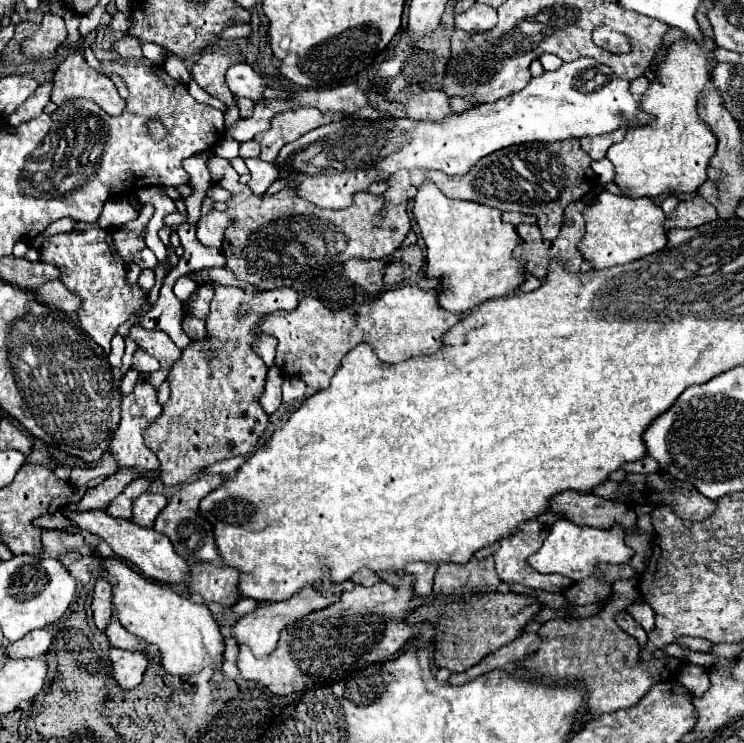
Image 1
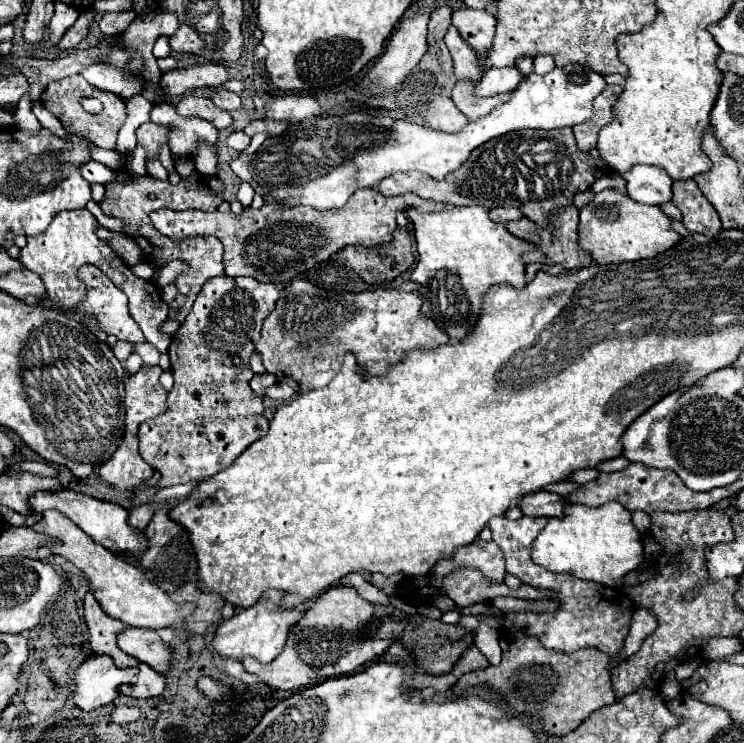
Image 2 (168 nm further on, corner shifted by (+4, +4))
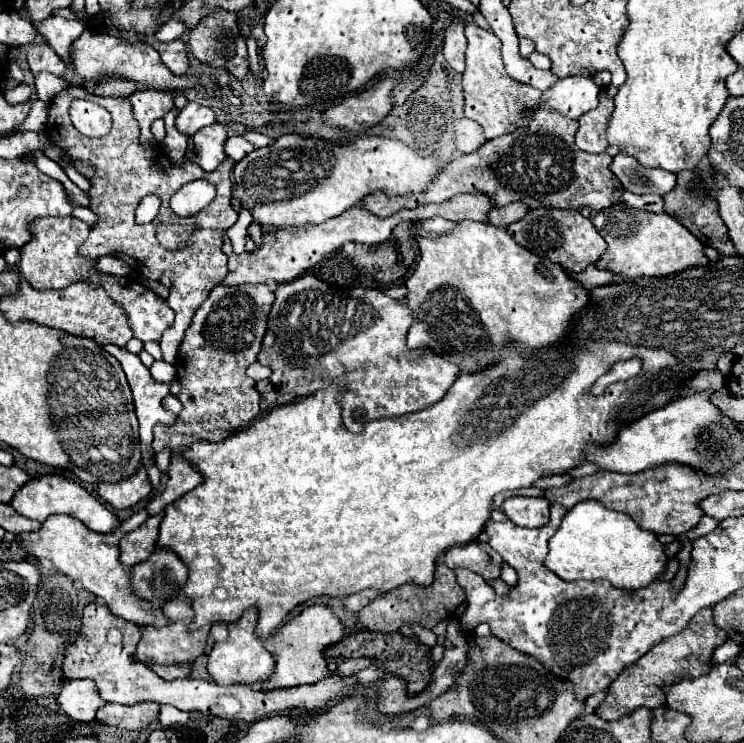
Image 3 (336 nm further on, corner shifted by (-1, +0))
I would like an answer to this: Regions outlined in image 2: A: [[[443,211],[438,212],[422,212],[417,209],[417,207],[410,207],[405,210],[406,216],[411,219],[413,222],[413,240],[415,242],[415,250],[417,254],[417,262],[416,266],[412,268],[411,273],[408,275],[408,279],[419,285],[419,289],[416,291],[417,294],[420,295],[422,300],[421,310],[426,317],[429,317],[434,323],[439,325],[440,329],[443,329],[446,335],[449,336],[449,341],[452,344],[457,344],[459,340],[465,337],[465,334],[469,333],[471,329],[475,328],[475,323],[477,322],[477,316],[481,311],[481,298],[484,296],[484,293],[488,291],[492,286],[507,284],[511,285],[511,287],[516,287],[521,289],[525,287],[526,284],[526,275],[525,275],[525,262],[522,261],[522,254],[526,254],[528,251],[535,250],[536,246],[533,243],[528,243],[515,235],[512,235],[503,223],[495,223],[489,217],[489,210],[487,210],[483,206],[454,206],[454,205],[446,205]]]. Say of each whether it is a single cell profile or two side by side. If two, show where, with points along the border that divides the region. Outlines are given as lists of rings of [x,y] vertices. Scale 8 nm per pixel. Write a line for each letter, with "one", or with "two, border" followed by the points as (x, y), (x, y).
A: one

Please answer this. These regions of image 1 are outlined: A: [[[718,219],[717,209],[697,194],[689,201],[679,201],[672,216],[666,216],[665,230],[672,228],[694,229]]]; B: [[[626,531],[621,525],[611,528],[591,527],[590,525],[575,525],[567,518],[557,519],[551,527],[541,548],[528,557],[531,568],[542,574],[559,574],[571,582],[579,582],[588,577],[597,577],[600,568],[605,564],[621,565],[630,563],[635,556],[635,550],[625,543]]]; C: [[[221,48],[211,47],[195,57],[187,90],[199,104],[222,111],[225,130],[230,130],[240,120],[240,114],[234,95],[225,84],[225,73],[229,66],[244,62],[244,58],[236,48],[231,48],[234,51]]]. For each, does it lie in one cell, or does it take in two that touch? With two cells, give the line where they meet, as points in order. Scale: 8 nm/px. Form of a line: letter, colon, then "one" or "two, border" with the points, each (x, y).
A: one
B: one
C: two, border (192, 81), (195, 81), (211, 96), (217, 98), (225, 106), (224, 112)

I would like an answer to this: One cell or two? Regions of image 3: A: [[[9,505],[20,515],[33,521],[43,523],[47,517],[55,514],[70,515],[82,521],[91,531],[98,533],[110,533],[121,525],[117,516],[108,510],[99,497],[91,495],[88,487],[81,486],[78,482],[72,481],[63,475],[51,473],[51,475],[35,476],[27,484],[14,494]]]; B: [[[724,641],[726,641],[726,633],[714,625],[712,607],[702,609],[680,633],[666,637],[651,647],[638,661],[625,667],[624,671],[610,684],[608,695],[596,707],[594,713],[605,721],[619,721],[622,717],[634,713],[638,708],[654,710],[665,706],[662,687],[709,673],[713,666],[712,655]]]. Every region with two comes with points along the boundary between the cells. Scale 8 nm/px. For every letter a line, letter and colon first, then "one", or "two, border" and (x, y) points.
A: one
B: one

